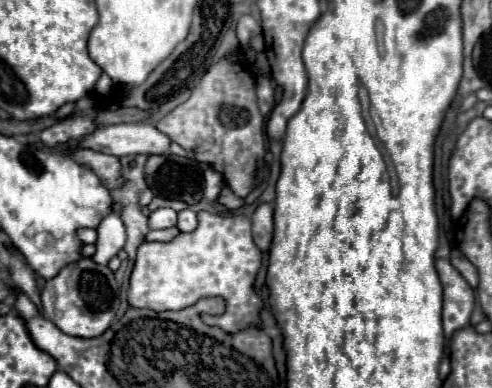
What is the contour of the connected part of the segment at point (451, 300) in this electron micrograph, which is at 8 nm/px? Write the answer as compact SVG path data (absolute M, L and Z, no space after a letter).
M436 260L436 270L443 287L442 325L444 336L450 338L456 330L464 328L474 308L474 290L466 284L462 274L454 270L450 260Z

